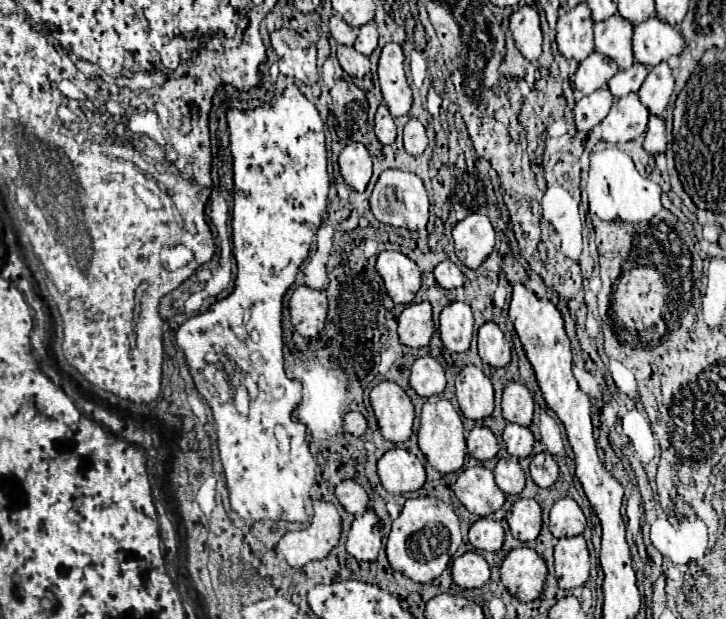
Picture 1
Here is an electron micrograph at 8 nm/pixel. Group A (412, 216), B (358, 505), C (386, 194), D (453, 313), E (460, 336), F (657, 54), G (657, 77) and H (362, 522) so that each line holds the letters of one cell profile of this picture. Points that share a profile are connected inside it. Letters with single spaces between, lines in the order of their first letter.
A C
B
D E
F
G
H

